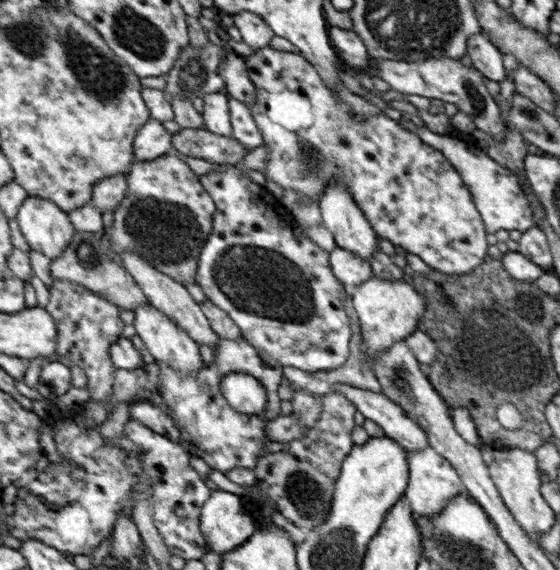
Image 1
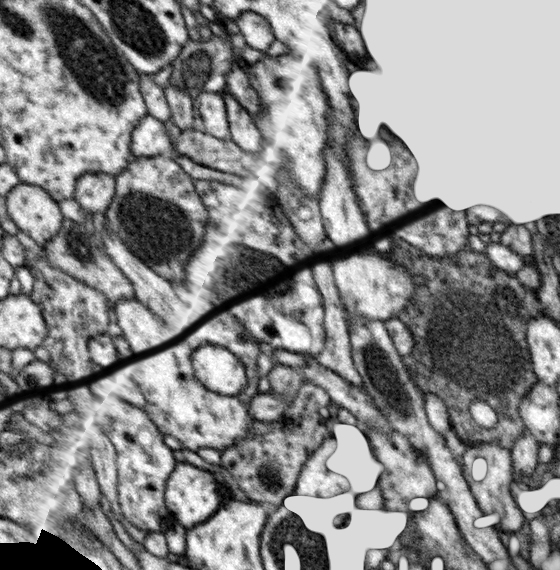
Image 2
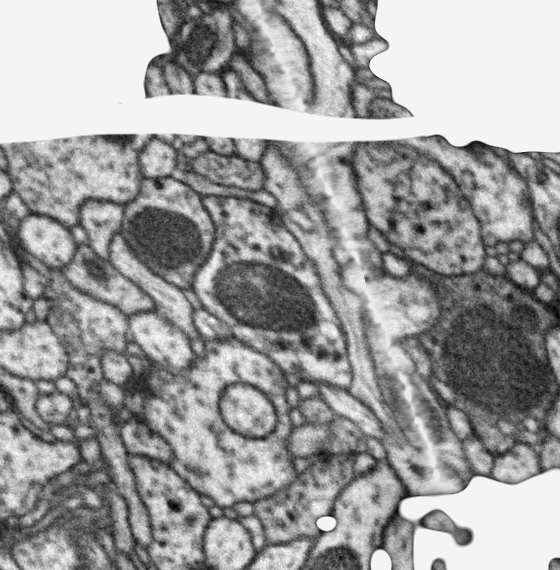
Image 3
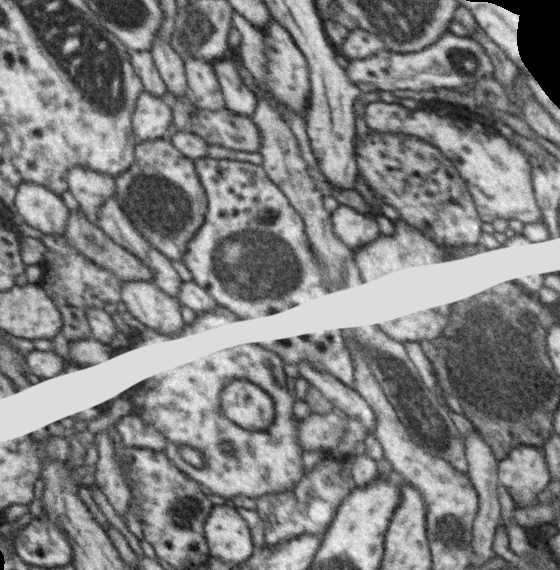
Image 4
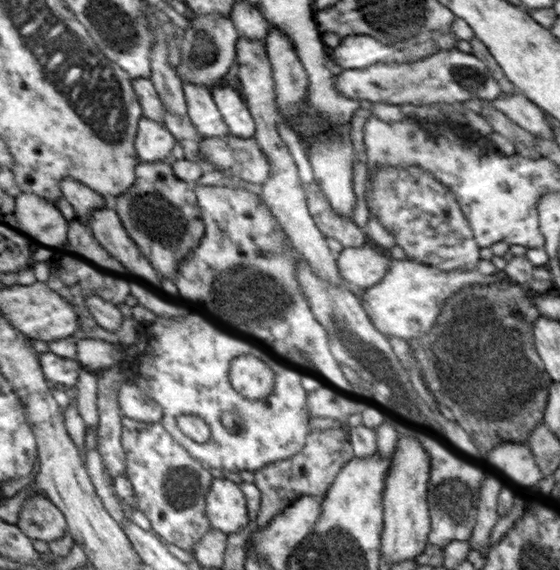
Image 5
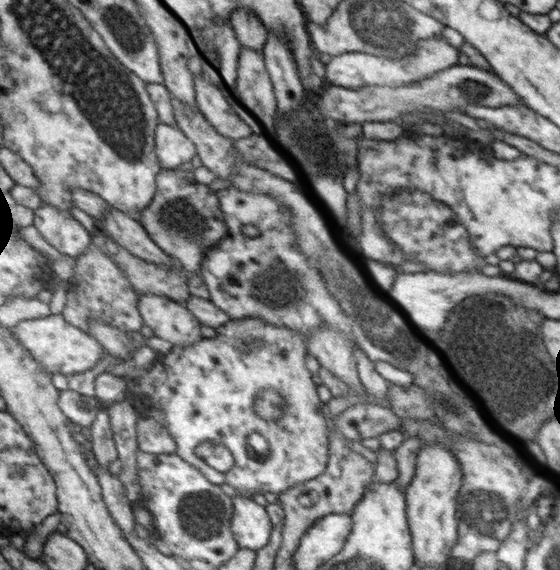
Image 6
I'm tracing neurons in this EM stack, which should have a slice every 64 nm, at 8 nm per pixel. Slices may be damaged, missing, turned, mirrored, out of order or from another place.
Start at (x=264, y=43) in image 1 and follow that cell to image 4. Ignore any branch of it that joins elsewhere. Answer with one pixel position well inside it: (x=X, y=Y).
(x=246, y=3)

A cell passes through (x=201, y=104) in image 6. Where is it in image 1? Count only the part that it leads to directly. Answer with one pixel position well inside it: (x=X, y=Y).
(x=215, y=106)

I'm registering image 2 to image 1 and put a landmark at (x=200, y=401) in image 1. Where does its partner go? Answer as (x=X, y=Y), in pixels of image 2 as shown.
(x=174, y=373)

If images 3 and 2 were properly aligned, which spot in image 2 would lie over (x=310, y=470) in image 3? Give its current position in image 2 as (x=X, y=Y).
(x=278, y=433)

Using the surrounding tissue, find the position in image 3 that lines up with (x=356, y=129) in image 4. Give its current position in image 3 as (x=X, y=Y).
(x=359, y=150)

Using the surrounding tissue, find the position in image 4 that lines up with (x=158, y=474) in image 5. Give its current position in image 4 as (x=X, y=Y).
(x=158, y=501)

